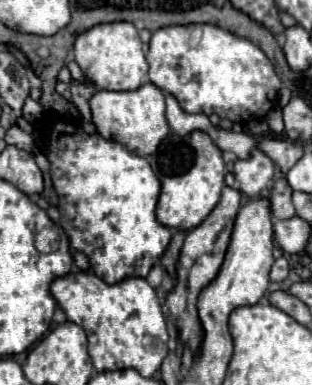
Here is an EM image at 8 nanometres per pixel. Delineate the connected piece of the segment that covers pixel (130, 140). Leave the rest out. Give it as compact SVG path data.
M146 83L134 91L124 91L124 93L96 91L94 97L90 99L90 109L92 109L92 121L104 139L114 139L140 157L152 155L156 147L162 143L162 139L170 133L166 121L164 95L152 83Z

